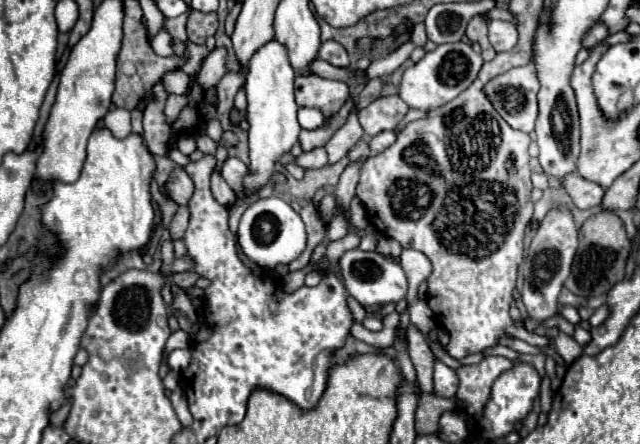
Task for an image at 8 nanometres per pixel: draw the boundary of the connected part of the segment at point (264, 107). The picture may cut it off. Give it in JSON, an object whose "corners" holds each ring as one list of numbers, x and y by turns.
{"corners":[[277,39,265,43,249,63,245,93,247,93,251,165,249,165,249,175,245,179,245,187,255,187,255,185,263,187,269,181,273,165,277,163,279,155,287,153,297,143,301,127,297,121,293,79,295,79,295,69,289,63,285,47]]}

